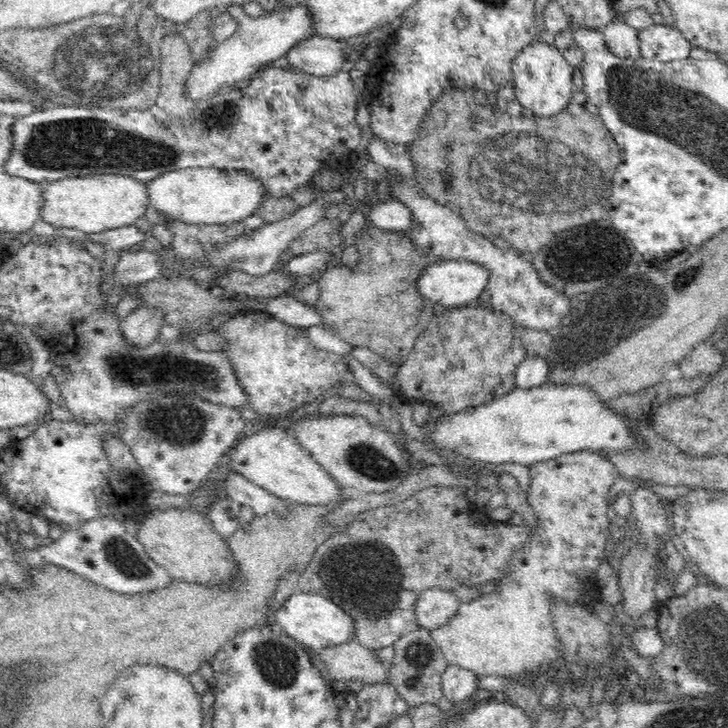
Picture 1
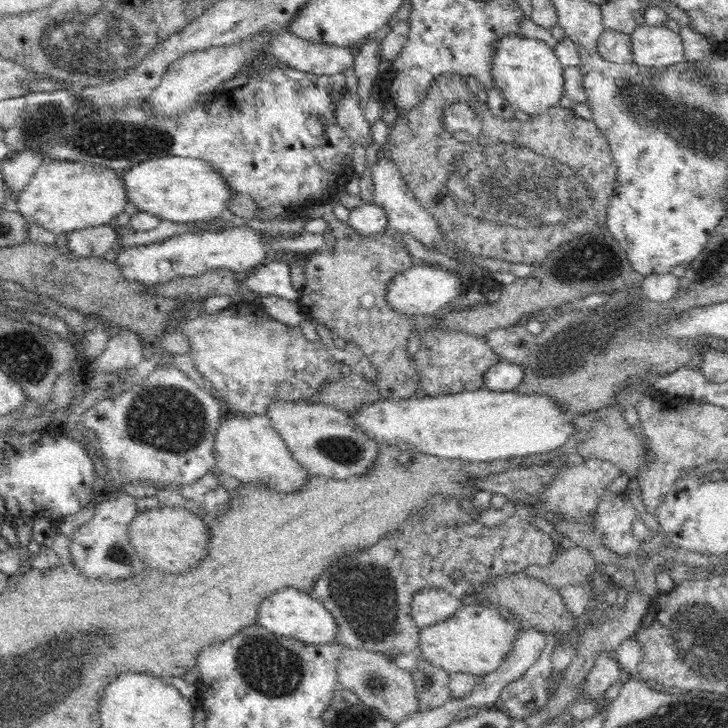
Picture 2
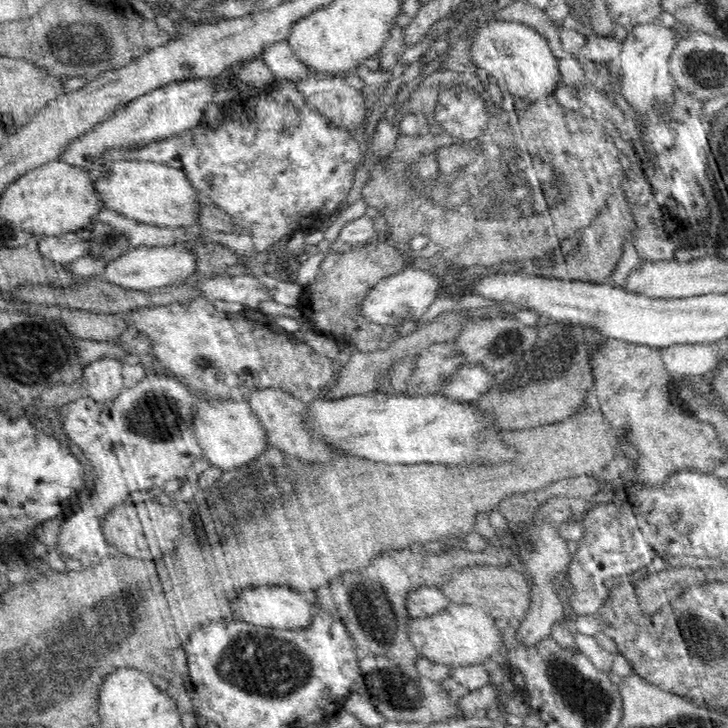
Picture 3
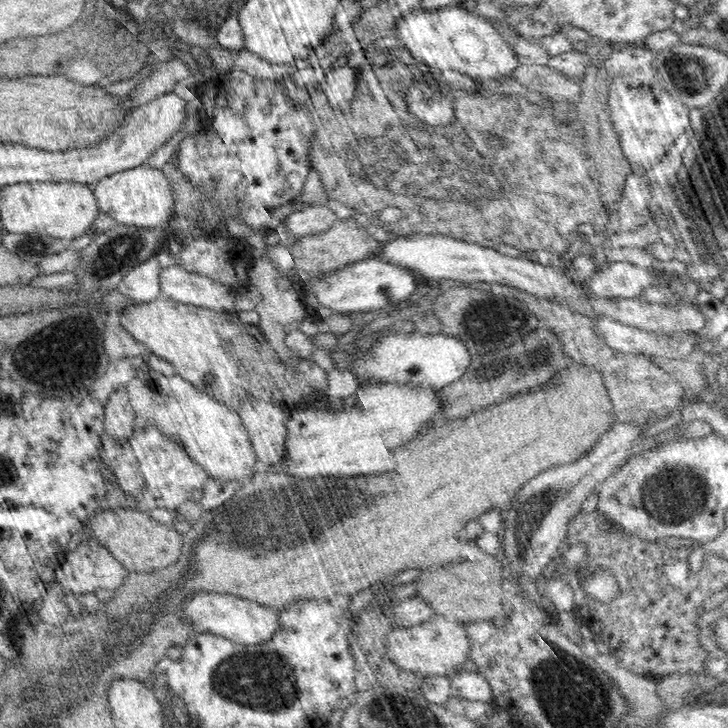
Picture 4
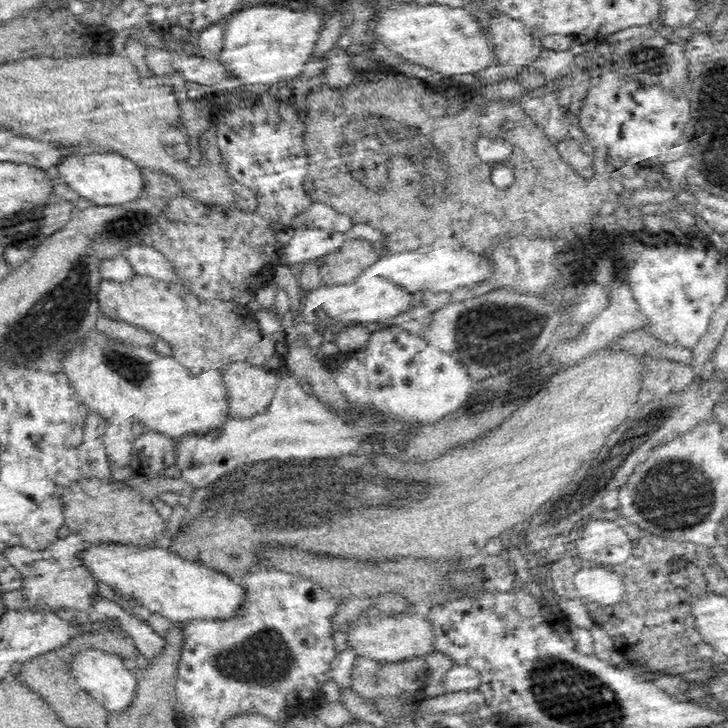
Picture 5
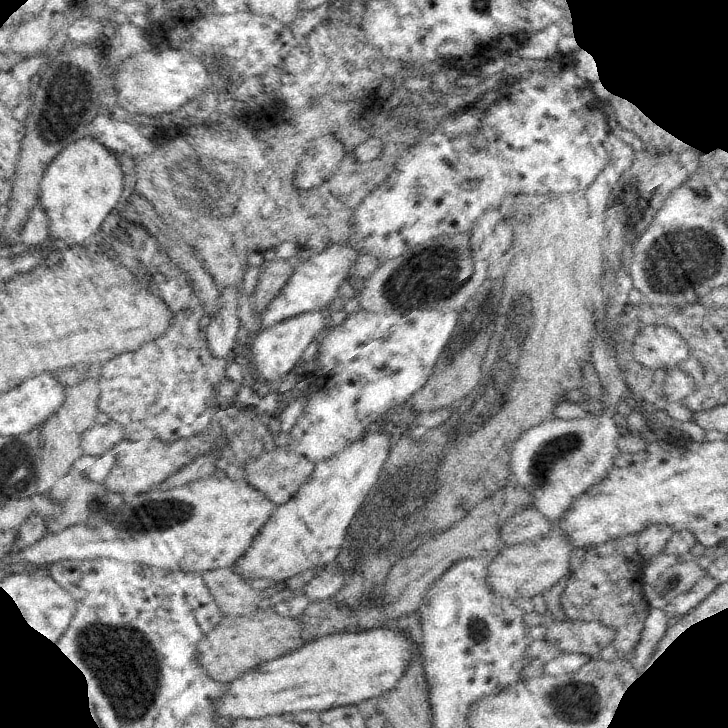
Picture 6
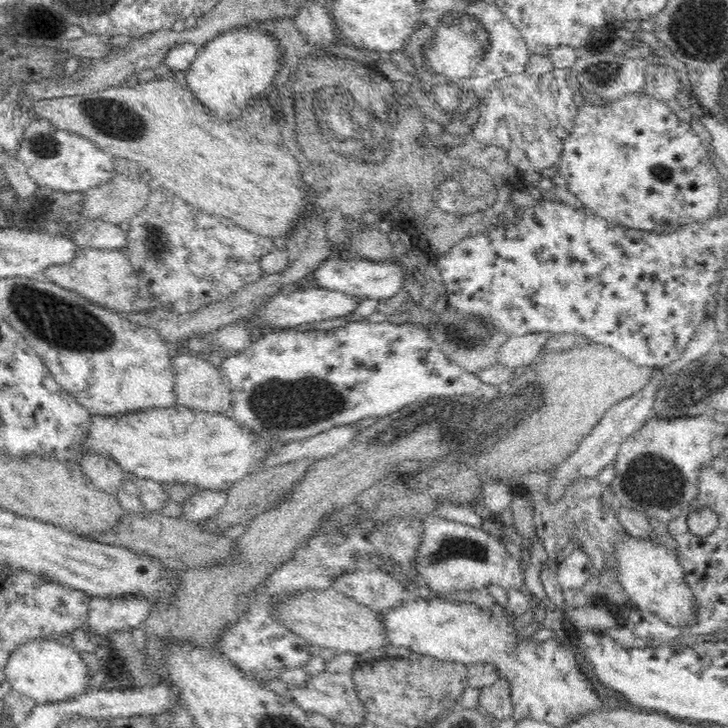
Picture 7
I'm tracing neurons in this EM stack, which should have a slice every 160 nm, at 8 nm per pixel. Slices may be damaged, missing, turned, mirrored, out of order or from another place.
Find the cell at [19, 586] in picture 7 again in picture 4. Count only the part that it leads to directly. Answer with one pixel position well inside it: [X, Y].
[89, 567]

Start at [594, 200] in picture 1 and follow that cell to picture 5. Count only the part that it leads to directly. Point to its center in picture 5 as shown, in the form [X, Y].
[397, 152]

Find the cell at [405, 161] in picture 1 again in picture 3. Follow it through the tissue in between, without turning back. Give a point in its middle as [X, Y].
[330, 95]

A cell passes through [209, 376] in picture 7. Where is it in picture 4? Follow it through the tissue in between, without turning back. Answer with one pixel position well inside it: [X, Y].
[266, 425]

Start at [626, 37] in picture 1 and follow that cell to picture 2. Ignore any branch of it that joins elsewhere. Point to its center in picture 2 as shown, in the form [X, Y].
[616, 47]

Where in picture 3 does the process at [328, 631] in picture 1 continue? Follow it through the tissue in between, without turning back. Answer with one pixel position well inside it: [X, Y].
[271, 607]

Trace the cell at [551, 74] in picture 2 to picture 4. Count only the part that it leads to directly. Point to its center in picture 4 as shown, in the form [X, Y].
[451, 39]

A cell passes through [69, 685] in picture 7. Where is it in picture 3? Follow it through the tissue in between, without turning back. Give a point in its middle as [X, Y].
[145, 721]

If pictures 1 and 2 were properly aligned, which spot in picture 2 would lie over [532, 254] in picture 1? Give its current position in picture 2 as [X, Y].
[527, 265]

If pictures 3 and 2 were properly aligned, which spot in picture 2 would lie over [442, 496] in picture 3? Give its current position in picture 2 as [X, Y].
[446, 490]

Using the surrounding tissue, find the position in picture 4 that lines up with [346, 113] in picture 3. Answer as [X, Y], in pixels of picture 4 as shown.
[309, 96]

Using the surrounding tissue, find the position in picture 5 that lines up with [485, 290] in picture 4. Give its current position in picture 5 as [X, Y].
[495, 303]

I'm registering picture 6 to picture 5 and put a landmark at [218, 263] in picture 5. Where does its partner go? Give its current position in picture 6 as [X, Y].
[176, 382]

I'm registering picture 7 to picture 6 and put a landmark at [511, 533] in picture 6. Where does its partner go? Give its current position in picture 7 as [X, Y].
[373, 591]

